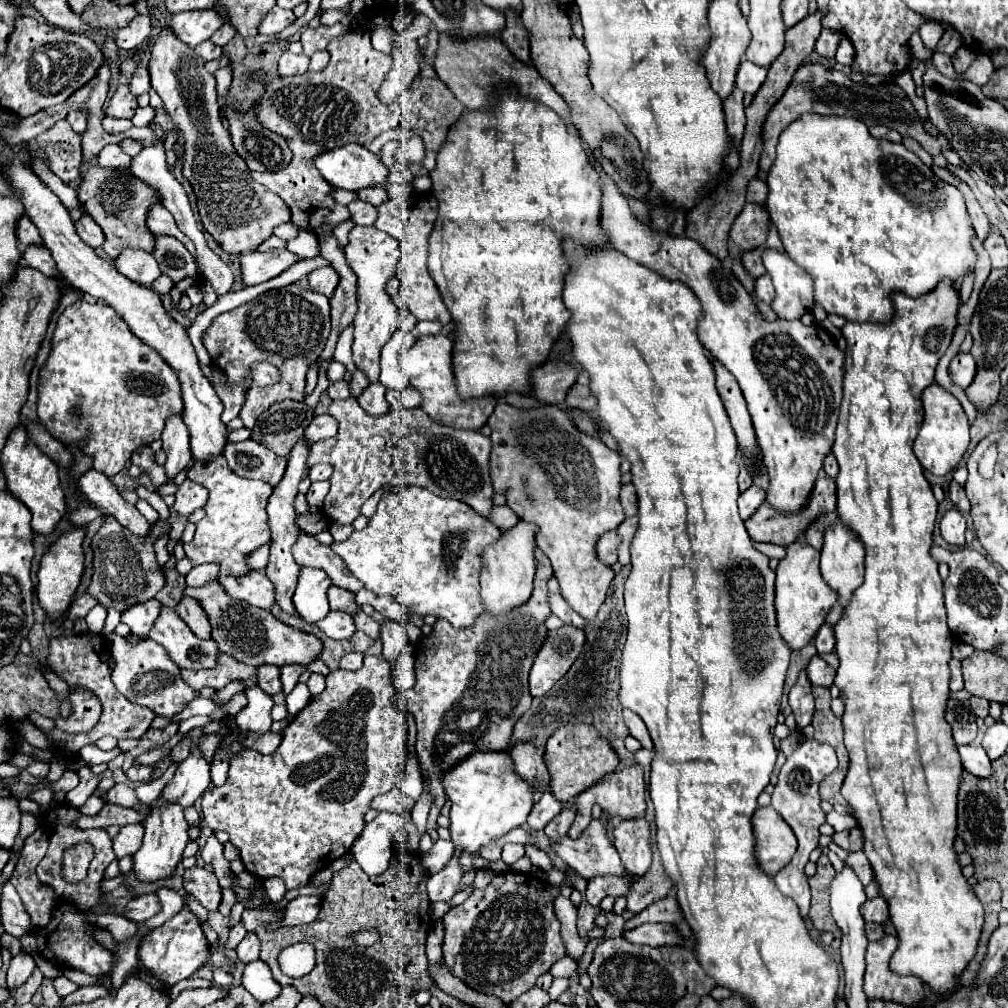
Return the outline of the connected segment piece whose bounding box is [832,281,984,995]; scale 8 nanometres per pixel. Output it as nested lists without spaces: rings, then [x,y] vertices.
[[[942,281],[932,293],[922,295],[922,297],[908,297],[904,293],[894,293],[892,295],[894,301],[894,317],[890,323],[846,323],[842,327],[842,333],[846,337],[846,375],[844,375],[844,399],[840,405],[840,419],[838,419],[838,429],[836,429],[836,439],[832,445],[832,453],[838,459],[840,471],[836,477],[836,493],[838,493],[838,517],[844,519],[844,525],[856,533],[856,537],[862,541],[864,549],[866,549],[866,577],[864,583],[856,589],[850,605],[844,609],[840,621],[834,625],[834,635],[836,635],[836,655],[840,661],[834,685],[840,689],[840,699],[844,701],[844,715],[842,715],[842,723],[844,723],[844,745],[848,749],[850,755],[850,767],[846,773],[846,779],[842,783],[842,797],[846,799],[846,803],[852,807],[854,811],[854,819],[858,823],[858,829],[862,831],[862,853],[868,857],[870,867],[874,871],[874,881],[878,883],[878,893],[880,897],[886,899],[888,907],[890,907],[890,921],[896,927],[898,933],[898,949],[890,959],[890,969],[898,975],[914,975],[918,979],[922,979],[922,983],[930,985],[930,989],[938,995],[944,995],[948,991],[952,991],[958,985],[958,979],[962,975],[962,971],[968,967],[968,963],[972,961],[972,957],[976,955],[978,949],[978,939],[980,939],[980,931],[984,925],[984,909],[982,903],[978,901],[978,897],[972,891],[972,885],[968,885],[966,877],[962,875],[962,865],[958,863],[958,853],[954,851],[954,841],[956,841],[956,823],[958,823],[958,787],[960,787],[960,773],[962,773],[962,763],[960,763],[960,755],[956,749],[956,743],[952,739],[952,727],[946,723],[944,713],[946,713],[946,703],[948,703],[948,695],[950,695],[950,667],[948,661],[952,659],[950,649],[952,649],[952,633],[948,631],[946,625],[946,607],[944,607],[944,593],[942,593],[942,579],[938,573],[938,563],[936,559],[930,555],[930,547],[932,547],[932,529],[936,523],[936,513],[938,513],[938,501],[934,499],[934,493],[930,489],[930,483],[926,481],[924,473],[922,473],[922,465],[918,463],[914,451],[912,451],[912,443],[920,431],[922,419],[924,419],[924,409],[922,409],[922,391],[934,381],[934,371],[936,365],[940,361],[940,357],[946,353],[954,327],[956,327],[956,313],[958,313],[958,305],[960,305],[960,297],[958,297],[958,289],[952,285],[952,281]]]

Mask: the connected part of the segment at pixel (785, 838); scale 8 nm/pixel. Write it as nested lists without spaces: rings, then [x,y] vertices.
[[[762,807],[752,815],[752,831],[758,867],[768,875],[776,875],[796,853],[794,831],[772,807]]]

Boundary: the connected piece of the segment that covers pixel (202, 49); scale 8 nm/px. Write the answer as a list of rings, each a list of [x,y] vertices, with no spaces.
[[[208,39],[208,41],[202,41],[194,51],[196,51],[196,55],[200,55],[204,61],[210,61],[210,59],[216,59],[216,57],[222,55],[222,47],[214,45],[210,39]]]

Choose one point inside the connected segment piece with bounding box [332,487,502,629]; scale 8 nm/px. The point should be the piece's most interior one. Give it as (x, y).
(425, 550)

